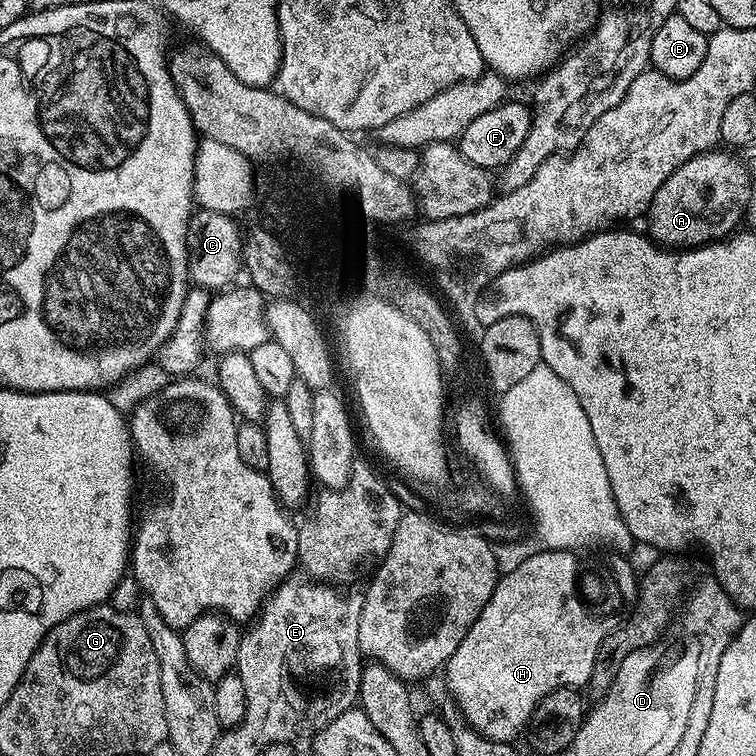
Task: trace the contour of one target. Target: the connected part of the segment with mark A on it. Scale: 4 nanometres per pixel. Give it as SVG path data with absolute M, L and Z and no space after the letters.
M709 150L682 162L682 166L678 166L678 170L674 170L662 186L658 186L658 194L654 194L654 202L646 213L647 235L657 244L673 250L701 248L703 244L714 244L731 236L741 227L740 219L752 200L752 180L754 176L748 171L747 164L739 155L728 150Z

